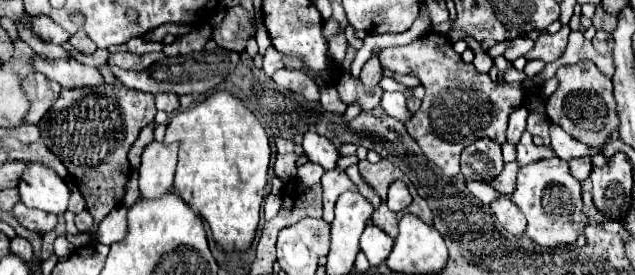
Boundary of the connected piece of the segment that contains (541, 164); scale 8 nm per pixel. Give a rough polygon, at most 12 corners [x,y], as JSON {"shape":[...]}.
{"shape":[[567,162],[523,166],[511,202],[543,248],[581,248],[581,182]]}

